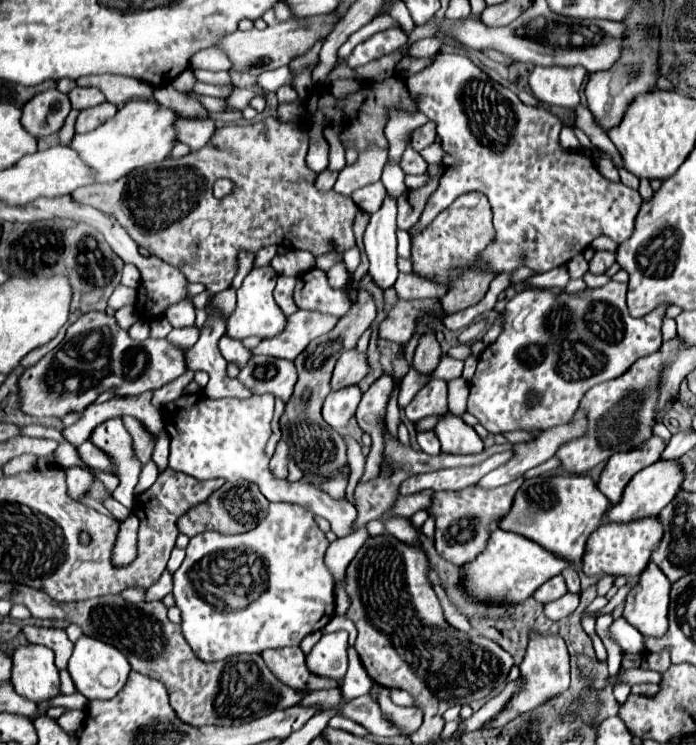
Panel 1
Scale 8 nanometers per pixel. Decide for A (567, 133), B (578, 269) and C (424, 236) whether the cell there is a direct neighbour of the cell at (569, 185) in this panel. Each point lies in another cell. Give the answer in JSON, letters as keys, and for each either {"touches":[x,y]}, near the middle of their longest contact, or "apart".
{"A":{"touches":[560,141]},"B":{"touches":[573,256]},"C":{"touches":[491,221]}}

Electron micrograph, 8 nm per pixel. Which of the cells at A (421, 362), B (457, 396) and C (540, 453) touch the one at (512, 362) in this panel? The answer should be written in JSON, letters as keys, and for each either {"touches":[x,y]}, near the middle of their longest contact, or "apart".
{"A":"apart","B":{"touches":[467,396]},"C":{"touches":[561,422]}}

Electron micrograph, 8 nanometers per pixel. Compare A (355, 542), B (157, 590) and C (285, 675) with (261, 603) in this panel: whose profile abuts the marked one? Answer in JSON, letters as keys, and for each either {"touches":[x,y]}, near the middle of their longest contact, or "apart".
{"A":{"touches":[327,566]},"B":{"touches":[172,582]},"C":{"touches":[279,648]}}

